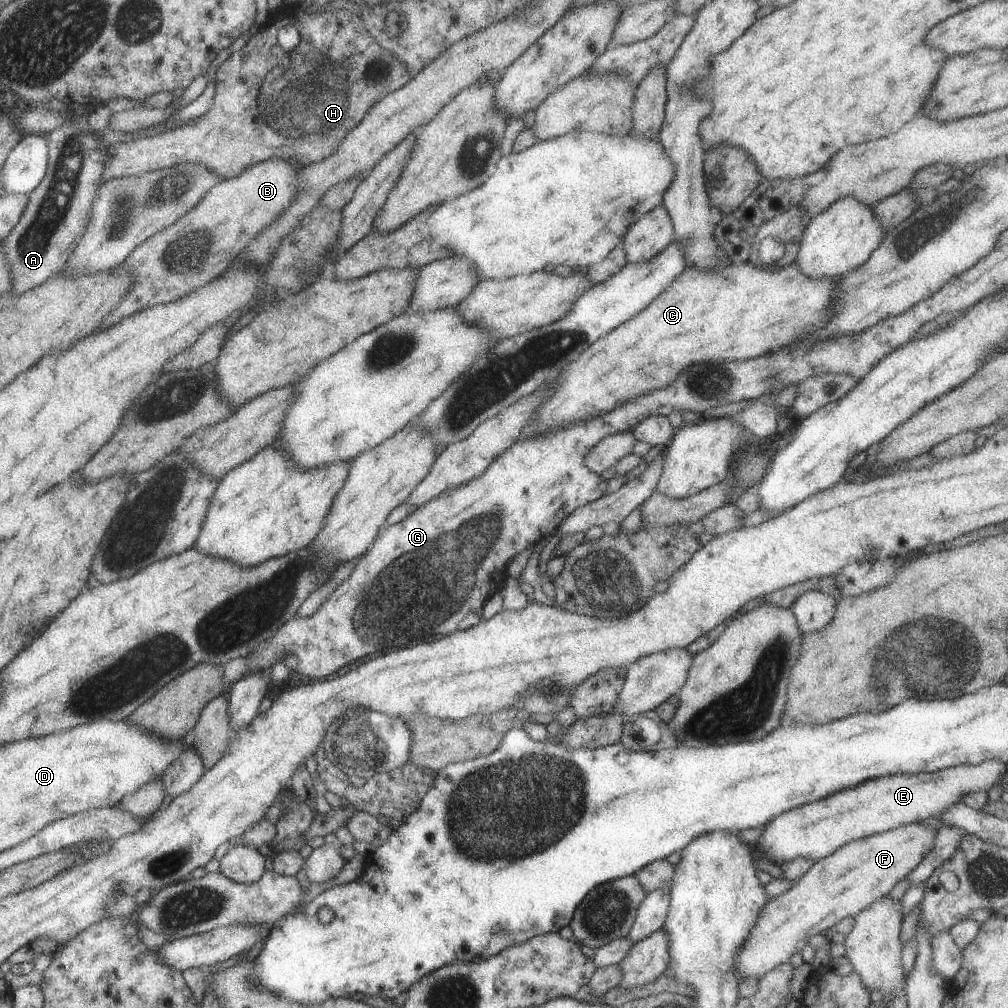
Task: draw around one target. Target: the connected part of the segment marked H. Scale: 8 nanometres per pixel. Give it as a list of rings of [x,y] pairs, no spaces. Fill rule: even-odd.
[[[343,3],[325,4],[321,7],[315,5],[309,5],[305,7],[305,12],[301,14],[303,18],[299,18],[299,22],[295,20],[295,16],[291,16],[288,12],[283,18],[281,8],[276,9],[269,13],[268,21],[259,27],[256,34],[242,46],[238,51],[233,51],[230,54],[223,54],[223,56],[217,61],[216,64],[216,85],[214,86],[214,97],[212,105],[204,114],[198,116],[192,121],[185,122],[175,129],[165,132],[165,134],[156,135],[153,137],[142,138],[135,141],[129,141],[127,143],[119,143],[108,146],[108,154],[104,162],[104,169],[102,172],[102,180],[108,181],[115,177],[130,177],[137,176],[144,172],[151,172],[159,170],[165,167],[175,166],[181,163],[199,163],[205,165],[208,169],[213,169],[218,172],[223,178],[228,179],[236,177],[244,168],[257,164],[258,162],[274,159],[295,159],[300,166],[305,166],[309,163],[319,162],[328,156],[331,156],[335,149],[339,146],[339,143],[345,138],[345,135],[354,127],[359,124],[359,121],[366,115],[366,112],[374,105],[378,100],[381,100],[386,94],[396,91],[404,84],[407,84],[411,80],[410,72],[407,67],[400,63],[400,60],[391,54],[388,50],[381,48],[379,43],[366,31],[364,22],[355,14],[354,11]],[[290,24],[294,26],[300,36],[299,43],[292,49],[286,51],[281,49],[281,46],[277,43],[277,31],[282,26]]]

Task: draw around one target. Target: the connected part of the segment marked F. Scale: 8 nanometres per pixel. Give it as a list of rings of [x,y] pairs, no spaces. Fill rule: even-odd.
[[[909,823],[888,831],[872,834],[867,838],[848,842],[836,848],[826,857],[816,860],[788,890],[773,898],[759,909],[759,914],[747,933],[744,943],[734,956],[734,971],[742,977],[760,979],[766,972],[780,964],[787,963],[789,958],[799,952],[801,946],[813,935],[823,933],[827,928],[835,926],[847,916],[854,917],[863,909],[871,906],[881,897],[887,897],[889,891],[899,880],[904,879],[912,868],[927,854],[934,843],[934,830],[919,823]]]

